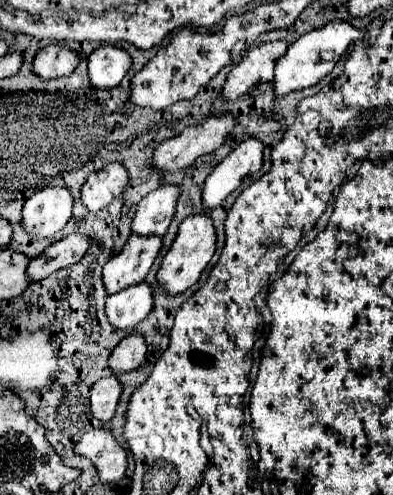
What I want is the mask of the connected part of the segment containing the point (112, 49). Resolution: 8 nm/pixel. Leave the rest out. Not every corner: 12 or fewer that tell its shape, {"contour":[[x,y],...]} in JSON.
{"contour":[[101,45],[87,57],[93,87],[117,87],[131,55]]}

